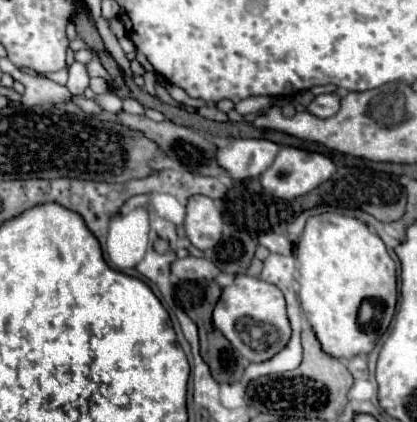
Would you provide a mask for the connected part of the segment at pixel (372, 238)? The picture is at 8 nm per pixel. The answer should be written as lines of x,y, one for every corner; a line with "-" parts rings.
326,213
320,217
308,219
306,229
298,241
296,255
300,263
298,297
320,341
322,351
336,359
352,359
356,355
368,355
378,343
378,339
384,335
384,331
388,329
394,317
394,305
398,297
396,265
388,255
382,239
376,233
370,233
368,227
354,217

